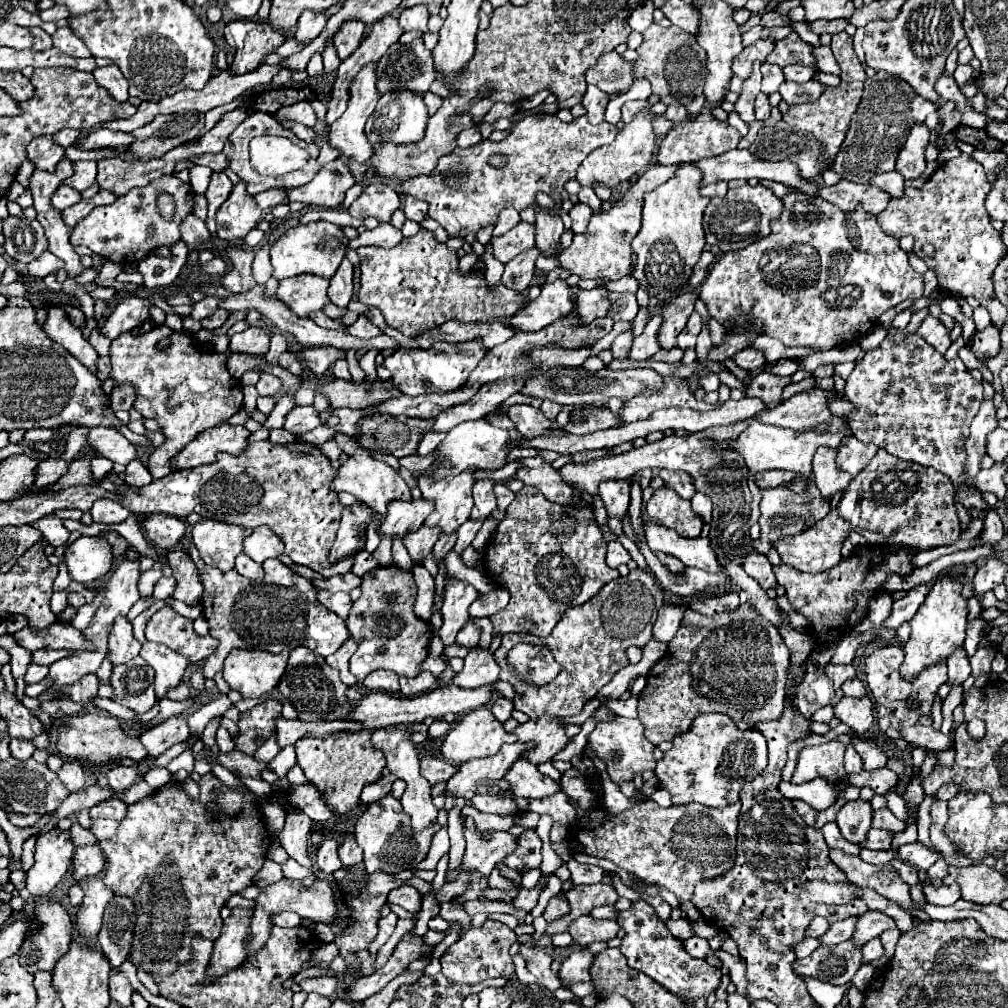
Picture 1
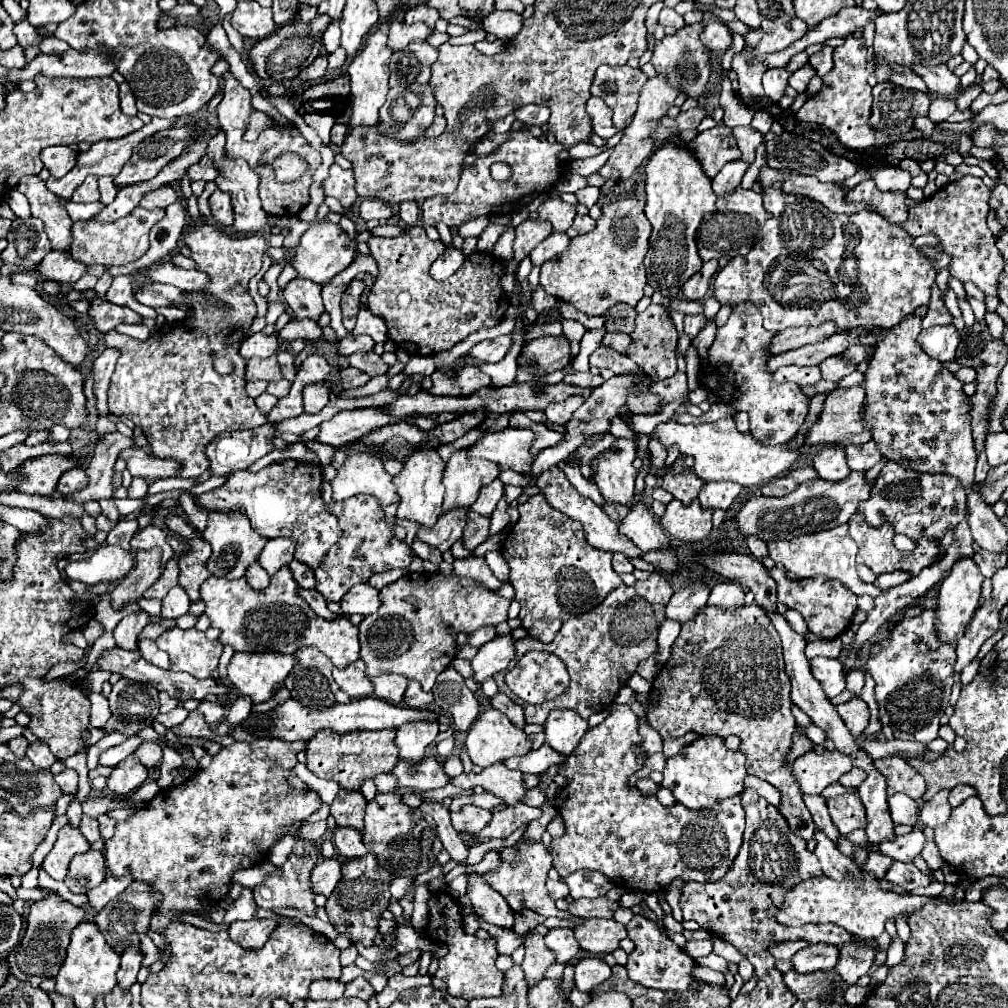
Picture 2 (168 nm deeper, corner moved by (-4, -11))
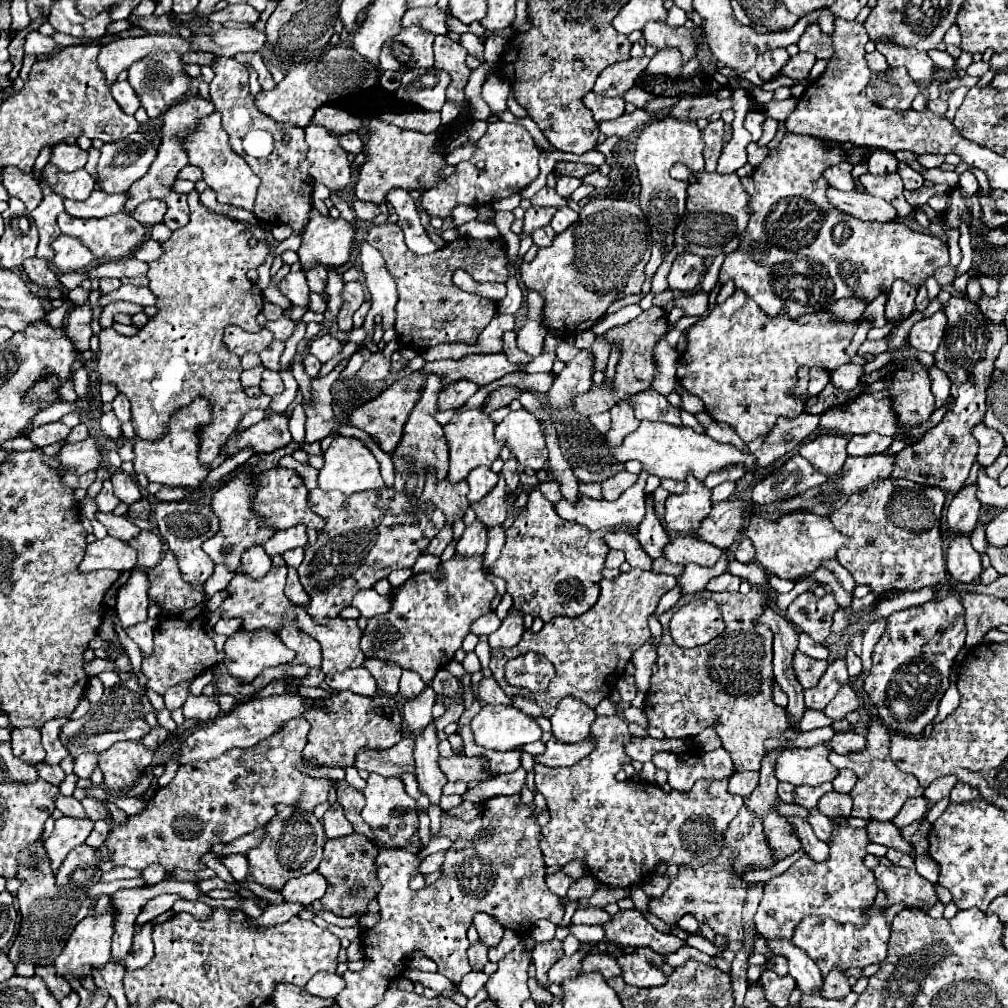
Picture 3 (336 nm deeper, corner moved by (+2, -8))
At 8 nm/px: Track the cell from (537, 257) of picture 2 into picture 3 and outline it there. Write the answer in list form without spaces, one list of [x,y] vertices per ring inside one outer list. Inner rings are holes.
[[[545,226],[545,228],[539,228],[537,232],[533,232],[531,234],[531,238],[533,238],[533,242],[535,242],[535,246],[549,246],[551,242],[553,242],[553,238],[555,238],[555,232],[553,232],[553,228],[551,226]]]

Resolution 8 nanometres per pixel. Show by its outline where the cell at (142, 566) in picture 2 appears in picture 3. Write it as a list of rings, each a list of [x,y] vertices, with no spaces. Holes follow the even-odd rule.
[[[141,532],[141,536],[137,536],[137,540],[131,540],[129,544],[137,550],[137,568],[147,570],[159,564],[163,542],[155,532]]]

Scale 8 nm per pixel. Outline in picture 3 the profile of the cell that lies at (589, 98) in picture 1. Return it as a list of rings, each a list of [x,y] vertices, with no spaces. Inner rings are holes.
[[[589,92],[587,96],[583,96],[583,104],[593,112],[595,122],[615,120],[625,112],[623,98],[605,98],[605,96],[597,96],[595,92]]]

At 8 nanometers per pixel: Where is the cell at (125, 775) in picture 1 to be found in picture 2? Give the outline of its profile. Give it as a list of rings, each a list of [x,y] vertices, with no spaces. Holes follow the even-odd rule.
[[[129,755],[121,763],[117,763],[115,769],[111,771],[107,779],[107,789],[119,797],[125,797],[137,791],[145,783],[147,775],[149,775],[147,767],[143,767],[143,763],[135,759],[135,755]]]

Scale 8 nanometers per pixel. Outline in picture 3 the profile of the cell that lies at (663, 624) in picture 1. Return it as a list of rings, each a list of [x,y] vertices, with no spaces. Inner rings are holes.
[[[725,556],[725,560],[721,560],[721,564],[715,564],[711,568],[705,568],[699,564],[687,564],[683,568],[681,576],[677,578],[677,584],[681,586],[681,594],[685,596],[685,594],[697,594],[697,592],[705,590],[709,580],[723,574],[725,570],[727,570],[727,556]]]

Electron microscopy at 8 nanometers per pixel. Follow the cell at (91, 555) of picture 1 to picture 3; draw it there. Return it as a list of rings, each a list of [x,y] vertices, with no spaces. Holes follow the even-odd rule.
[[[107,536],[87,546],[85,558],[79,564],[79,572],[87,574],[101,568],[125,572],[135,568],[135,560],[137,560],[137,552],[133,552],[133,548],[127,542],[113,540],[111,536]]]

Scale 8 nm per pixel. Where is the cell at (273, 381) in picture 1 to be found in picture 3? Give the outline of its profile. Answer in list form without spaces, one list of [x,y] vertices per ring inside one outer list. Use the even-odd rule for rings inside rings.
[[[265,370],[259,388],[261,388],[263,394],[267,394],[267,396],[275,396],[275,394],[281,394],[281,392],[283,392],[283,382],[281,382],[281,378],[279,378],[277,372],[273,372],[273,370]]]

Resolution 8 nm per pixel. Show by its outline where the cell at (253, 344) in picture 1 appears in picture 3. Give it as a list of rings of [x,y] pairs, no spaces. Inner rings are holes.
[[[229,326],[225,330],[223,340],[225,340],[227,348],[237,356],[243,356],[247,352],[259,354],[273,342],[273,332],[269,332],[267,328],[261,328],[257,334],[249,334],[237,326]]]

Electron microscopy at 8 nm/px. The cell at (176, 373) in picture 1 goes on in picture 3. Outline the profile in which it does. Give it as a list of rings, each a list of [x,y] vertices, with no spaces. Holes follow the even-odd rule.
[[[197,190],[189,194],[189,212],[191,212],[189,222],[183,228],[177,228],[173,236],[165,244],[161,244],[163,256],[155,262],[149,262],[149,282],[151,282],[149,288],[151,292],[157,292],[159,314],[149,318],[149,322],[135,336],[121,336],[113,328],[101,330],[99,352],[95,360],[97,360],[99,382],[115,386],[119,394],[129,398],[131,414],[133,414],[131,422],[135,426],[135,434],[141,440],[155,442],[163,438],[177,410],[189,406],[195,398],[207,398],[213,406],[213,418],[209,424],[205,424],[205,428],[201,428],[199,434],[199,462],[211,464],[213,458],[219,456],[221,444],[225,444],[227,436],[235,432],[243,416],[255,408],[265,410],[271,402],[271,398],[265,394],[257,398],[245,394],[239,382],[239,376],[243,372],[239,362],[241,358],[229,354],[223,342],[223,332],[227,326],[239,326],[247,332],[257,332],[261,328],[255,318],[257,318],[257,306],[261,312],[265,300],[257,284],[253,284],[247,278],[247,272],[251,268],[259,268],[265,262],[269,254],[269,242],[259,240],[255,246],[251,246],[249,244],[249,240],[253,238],[251,230],[243,222],[209,212],[199,202]]]

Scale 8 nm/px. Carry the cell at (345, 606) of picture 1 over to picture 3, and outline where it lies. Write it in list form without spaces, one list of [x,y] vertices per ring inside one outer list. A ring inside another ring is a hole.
[[[289,568],[287,584],[285,584],[285,596],[287,596],[293,604],[297,604],[297,606],[305,606],[305,604],[309,604],[309,594],[307,594],[305,588],[301,586],[295,568]]]

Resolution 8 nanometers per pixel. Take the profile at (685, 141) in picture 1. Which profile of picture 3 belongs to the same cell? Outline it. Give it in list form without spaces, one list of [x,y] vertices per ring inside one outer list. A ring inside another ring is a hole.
[[[717,120],[717,122],[707,124],[707,128],[703,130],[705,172],[715,172],[715,168],[717,168],[717,160],[723,150],[723,124],[725,124],[723,120]]]

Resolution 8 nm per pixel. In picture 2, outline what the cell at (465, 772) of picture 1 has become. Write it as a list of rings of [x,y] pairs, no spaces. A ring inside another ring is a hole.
[[[543,745],[537,751],[529,751],[527,755],[521,757],[511,757],[507,761],[503,761],[509,769],[519,769],[523,773],[545,773],[551,765],[561,765],[565,759],[563,755],[559,755],[557,751],[551,751],[551,747]]]

